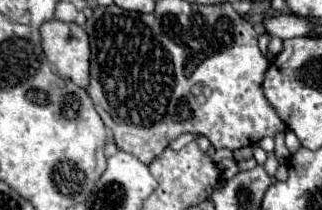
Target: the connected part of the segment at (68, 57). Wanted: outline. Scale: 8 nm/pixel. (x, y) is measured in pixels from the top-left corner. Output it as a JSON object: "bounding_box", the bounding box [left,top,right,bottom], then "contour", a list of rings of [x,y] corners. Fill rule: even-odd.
{"bounding_box":[40,19,90,89],"contour":[[[52,19],[40,27],[40,35],[42,35],[42,49],[48,61],[52,63],[54,71],[62,79],[70,79],[74,85],[86,89],[90,81],[90,45],[88,45],[88,33],[84,31],[84,27],[76,23],[64,23],[64,21]]]}

